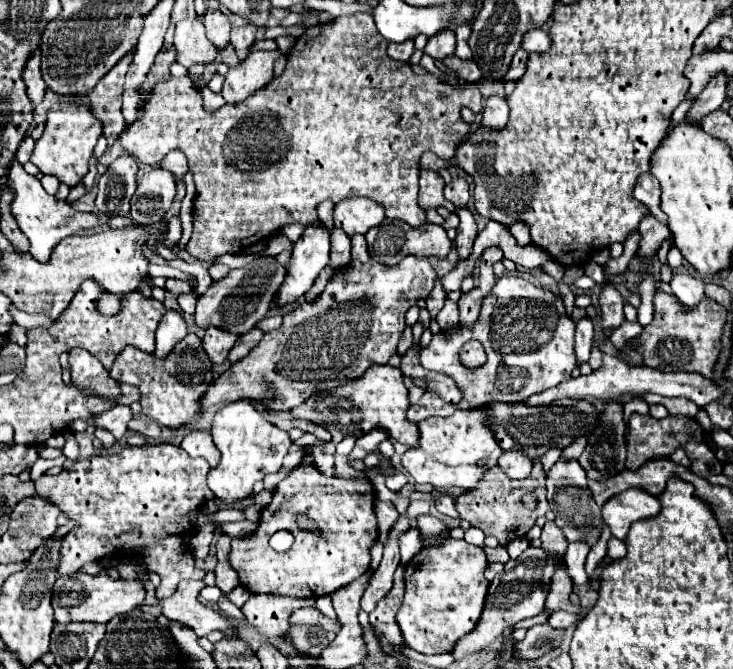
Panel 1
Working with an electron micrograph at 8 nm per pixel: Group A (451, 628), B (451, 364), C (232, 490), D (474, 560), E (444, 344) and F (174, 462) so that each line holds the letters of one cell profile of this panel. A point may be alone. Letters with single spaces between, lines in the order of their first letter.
A D
B E
C
F

